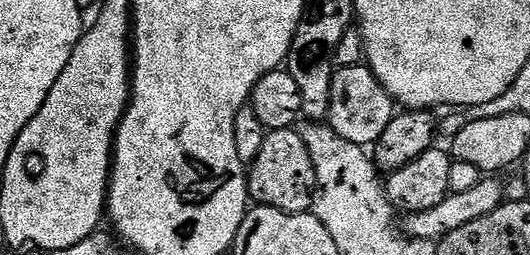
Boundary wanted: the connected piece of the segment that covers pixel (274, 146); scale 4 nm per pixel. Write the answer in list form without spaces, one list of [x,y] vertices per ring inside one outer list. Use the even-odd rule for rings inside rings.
[[[299,129],[270,130],[265,133],[258,156],[247,167],[248,192],[253,203],[278,208],[291,214],[307,214],[316,195],[316,169],[310,160],[310,148],[302,140]]]

